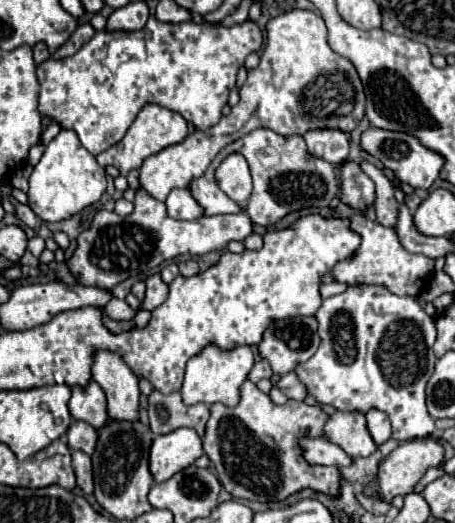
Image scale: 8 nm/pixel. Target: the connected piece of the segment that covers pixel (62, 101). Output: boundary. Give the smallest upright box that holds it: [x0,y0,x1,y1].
[37,16,263,154]

